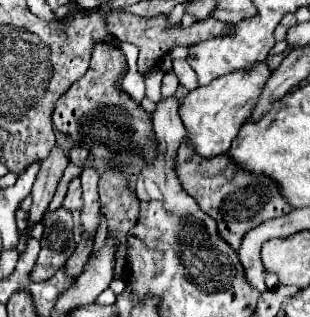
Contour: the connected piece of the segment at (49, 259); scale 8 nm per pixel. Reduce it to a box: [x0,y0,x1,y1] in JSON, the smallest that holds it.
[30,207,76,283]

